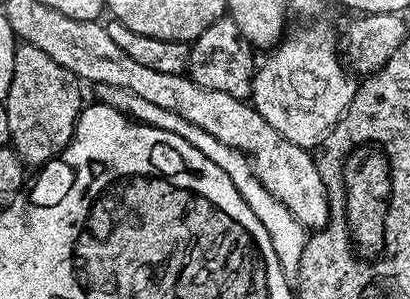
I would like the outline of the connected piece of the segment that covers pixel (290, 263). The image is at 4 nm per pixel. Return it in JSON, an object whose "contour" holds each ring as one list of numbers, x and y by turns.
{"contour":[[99,86,97,92,99,92,98,101,102,105,120,110,122,114,142,125,161,128,165,132,173,132,184,138,189,144,193,144,193,148,197,148,197,152,201,152,201,156,209,156,209,160,213,160,213,164,217,164,217,168,221,168,221,172,225,172,225,176,229,176,229,180,233,180,233,188,237,188,237,192,241,192,241,200,245,200,245,204,249,204,249,208,253,208,253,216,257,216,257,220,261,220,261,224,265,224,265,232,269,232,269,244,273,244,273,252,277,252,277,260,281,264,283,275,289,280,298,279,301,252,305,252,305,244,309,237,308,231,281,200,275,199,262,186,261,180,254,174,254,168,248,162,246,154,223,144,217,140,216,136,211,136,209,132,205,132,196,124,191,124,181,116,177,116,176,112,159,108,157,105,149,103,148,100,141,99,133,92,125,92,109,86]]}

